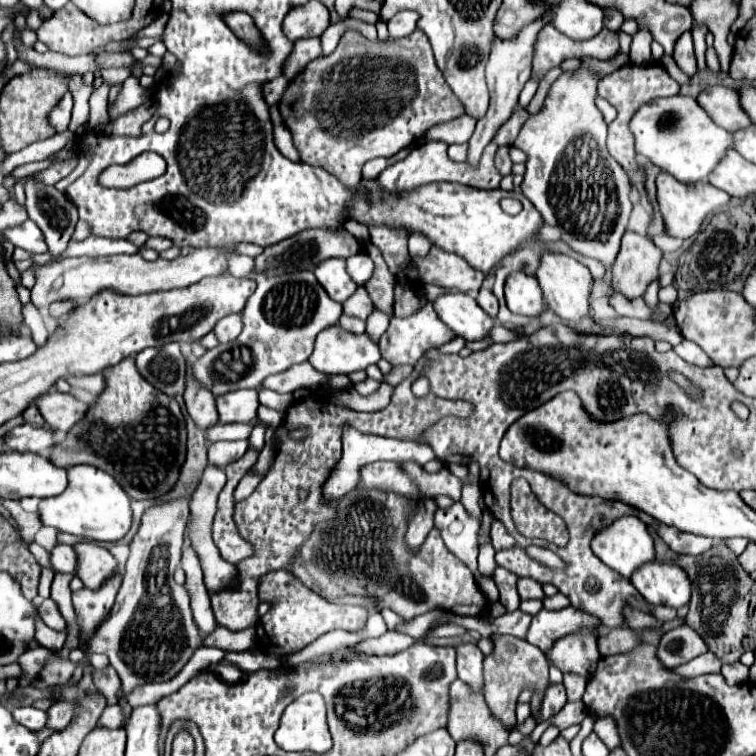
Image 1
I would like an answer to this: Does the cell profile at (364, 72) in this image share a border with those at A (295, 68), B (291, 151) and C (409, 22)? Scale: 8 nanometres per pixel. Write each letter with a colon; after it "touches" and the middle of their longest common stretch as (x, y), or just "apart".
A: touches (304, 67)
B: touches (293, 141)
C: touches (404, 36)

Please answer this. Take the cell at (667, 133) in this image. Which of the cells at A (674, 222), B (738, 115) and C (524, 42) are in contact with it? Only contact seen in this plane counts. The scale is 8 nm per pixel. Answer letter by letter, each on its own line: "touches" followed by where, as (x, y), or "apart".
A: touches (683, 182)
B: touches (712, 118)
C: apart

